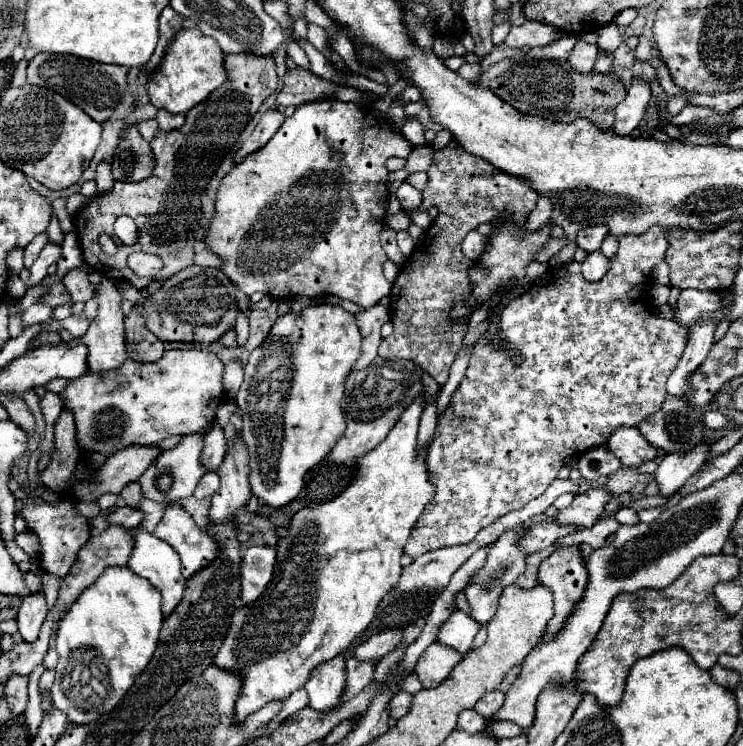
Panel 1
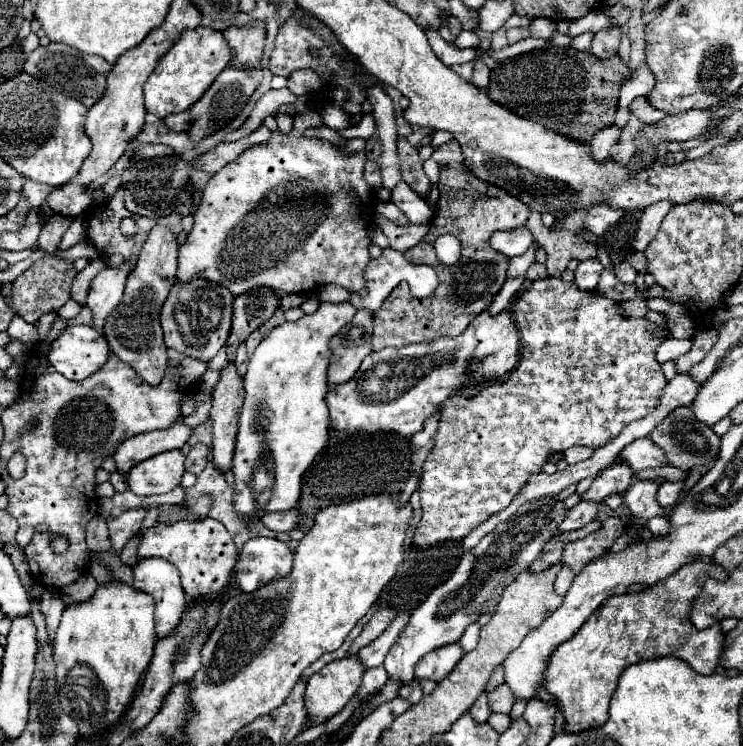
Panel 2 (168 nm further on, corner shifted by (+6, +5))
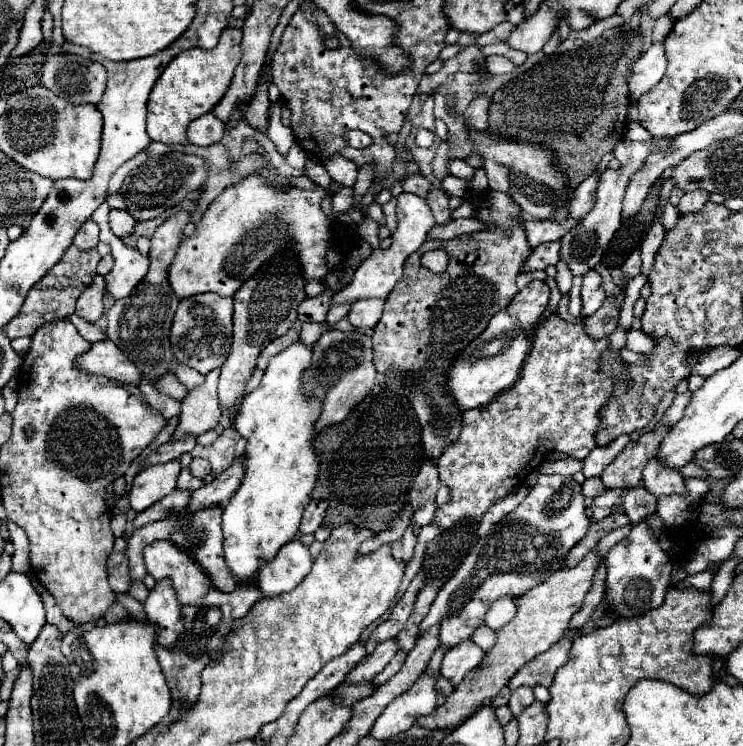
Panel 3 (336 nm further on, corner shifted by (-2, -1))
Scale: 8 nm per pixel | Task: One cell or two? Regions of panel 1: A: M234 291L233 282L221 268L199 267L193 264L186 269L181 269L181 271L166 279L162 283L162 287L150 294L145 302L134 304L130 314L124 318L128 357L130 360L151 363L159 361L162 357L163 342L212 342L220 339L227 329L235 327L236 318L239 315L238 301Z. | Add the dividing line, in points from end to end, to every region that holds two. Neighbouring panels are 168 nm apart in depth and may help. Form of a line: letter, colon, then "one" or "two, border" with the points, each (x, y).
A: two, border (137, 304), (136, 308), (144, 319), (146, 327), (162, 342)

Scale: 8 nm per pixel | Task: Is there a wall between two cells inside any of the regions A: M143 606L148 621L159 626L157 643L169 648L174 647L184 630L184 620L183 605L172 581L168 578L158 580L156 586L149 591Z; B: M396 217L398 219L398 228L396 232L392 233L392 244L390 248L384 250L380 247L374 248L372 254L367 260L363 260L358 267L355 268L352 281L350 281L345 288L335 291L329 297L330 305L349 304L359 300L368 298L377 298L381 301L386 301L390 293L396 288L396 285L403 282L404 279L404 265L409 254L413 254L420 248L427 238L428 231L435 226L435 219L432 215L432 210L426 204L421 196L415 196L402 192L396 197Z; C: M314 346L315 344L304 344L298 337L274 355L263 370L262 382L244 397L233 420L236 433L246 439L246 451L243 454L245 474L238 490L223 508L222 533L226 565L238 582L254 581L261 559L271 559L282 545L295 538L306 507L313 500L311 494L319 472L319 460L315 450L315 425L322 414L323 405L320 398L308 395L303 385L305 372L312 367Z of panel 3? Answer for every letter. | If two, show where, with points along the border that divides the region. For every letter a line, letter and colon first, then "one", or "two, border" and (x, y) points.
A: one
B: one
C: one

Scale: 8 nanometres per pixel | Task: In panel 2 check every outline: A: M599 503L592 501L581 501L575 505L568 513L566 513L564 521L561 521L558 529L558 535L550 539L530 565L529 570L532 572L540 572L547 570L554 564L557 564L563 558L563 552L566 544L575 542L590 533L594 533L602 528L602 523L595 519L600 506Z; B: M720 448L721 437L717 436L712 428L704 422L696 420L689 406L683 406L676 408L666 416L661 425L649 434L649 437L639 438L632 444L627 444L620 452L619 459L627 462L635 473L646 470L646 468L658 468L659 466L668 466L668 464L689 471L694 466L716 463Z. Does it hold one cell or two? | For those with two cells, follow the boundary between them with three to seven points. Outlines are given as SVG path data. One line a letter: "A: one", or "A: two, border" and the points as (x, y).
A: two, border (595, 519), (578, 529), (559, 531)
B: two, border (648, 437), (663, 451), (669, 463)

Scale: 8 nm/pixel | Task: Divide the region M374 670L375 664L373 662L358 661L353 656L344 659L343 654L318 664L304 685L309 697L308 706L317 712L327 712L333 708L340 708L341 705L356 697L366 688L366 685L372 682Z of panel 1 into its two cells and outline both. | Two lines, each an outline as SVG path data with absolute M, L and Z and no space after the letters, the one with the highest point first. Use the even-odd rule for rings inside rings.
M343 654L318 664L310 673L309 680L304 685L308 692L309 702L308 706L317 712L327 712L333 708L337 708L340 696L345 688L345 659Z
M356 657L345 659L345 688L340 696L337 708L361 693L366 685L372 682L375 664L358 661Z

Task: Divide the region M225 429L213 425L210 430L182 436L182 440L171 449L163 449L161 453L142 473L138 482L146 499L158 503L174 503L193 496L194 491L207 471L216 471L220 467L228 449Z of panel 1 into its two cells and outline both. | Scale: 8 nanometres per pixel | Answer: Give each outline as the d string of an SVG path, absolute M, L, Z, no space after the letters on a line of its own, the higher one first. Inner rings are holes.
M213 425L210 430L205 431L203 446L203 464L209 471L216 471L220 467L228 449L225 429L219 425Z
M203 432L192 433L182 436L182 440L171 449L163 449L161 453L142 473L138 482L142 486L142 493L146 499L152 499L158 503L174 503L193 496L194 491L202 479L202 476L209 471L203 464Z

